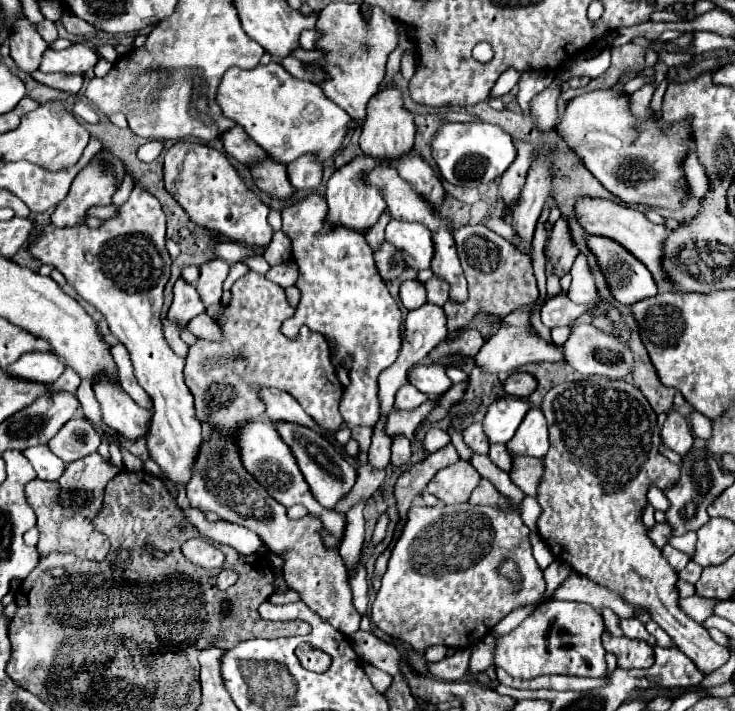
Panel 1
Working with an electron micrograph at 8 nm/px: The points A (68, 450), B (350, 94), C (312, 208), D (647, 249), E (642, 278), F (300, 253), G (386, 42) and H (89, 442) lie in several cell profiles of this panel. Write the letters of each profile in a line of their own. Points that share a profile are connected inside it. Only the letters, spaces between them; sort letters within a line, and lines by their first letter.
A H
B G
C F
D
E

